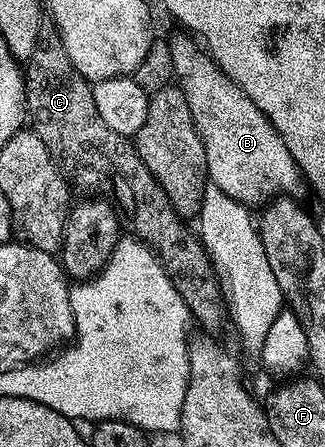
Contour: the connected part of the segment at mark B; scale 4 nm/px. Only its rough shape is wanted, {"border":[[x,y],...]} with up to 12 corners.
{"border":[[193,35],[168,40],[209,183],[269,205],[300,180],[256,102]]}

